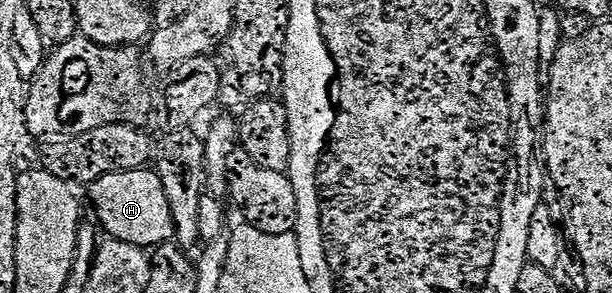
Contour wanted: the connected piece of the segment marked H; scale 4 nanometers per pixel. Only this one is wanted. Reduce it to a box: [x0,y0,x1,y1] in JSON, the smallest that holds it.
[88,169,174,248]

